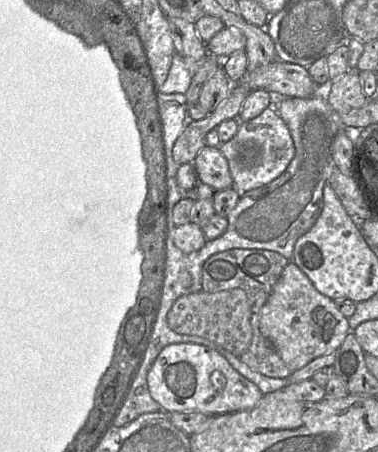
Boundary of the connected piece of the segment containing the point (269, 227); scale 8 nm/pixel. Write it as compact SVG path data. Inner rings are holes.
M320 86L317 92L310 98L277 97L273 107L284 120L292 136L295 155L286 170L270 183L259 188L241 193L236 207L227 215L228 227L220 237L206 241L205 245L196 252L186 254L174 243L176 225L173 221L173 208L181 199L196 198L196 191L185 191L176 182L176 174L179 165L173 159L173 147L179 135L189 122L187 117L187 97L182 93L157 94L160 118L163 126L163 136L167 157L167 183L168 197L168 226L167 238L167 262L162 304L154 326L151 343L146 356L134 381L130 394L114 421L114 426L121 427L129 424L141 414L161 411L162 406L155 401L149 391L147 376L160 352L168 345L176 343L194 343L207 346L219 351L231 366L242 376L258 386L263 394L283 389L289 385L287 378L268 379L262 374L252 370L243 363L239 357L226 351L213 341L199 336L183 335L174 332L168 324L168 312L173 303L183 295L202 291L202 267L205 261L212 255L230 249L264 249L275 251L289 261L292 259L296 241L308 232L318 219L323 208L323 190L334 170L332 145L335 136L341 130L338 115L329 106L328 102L320 94Z

